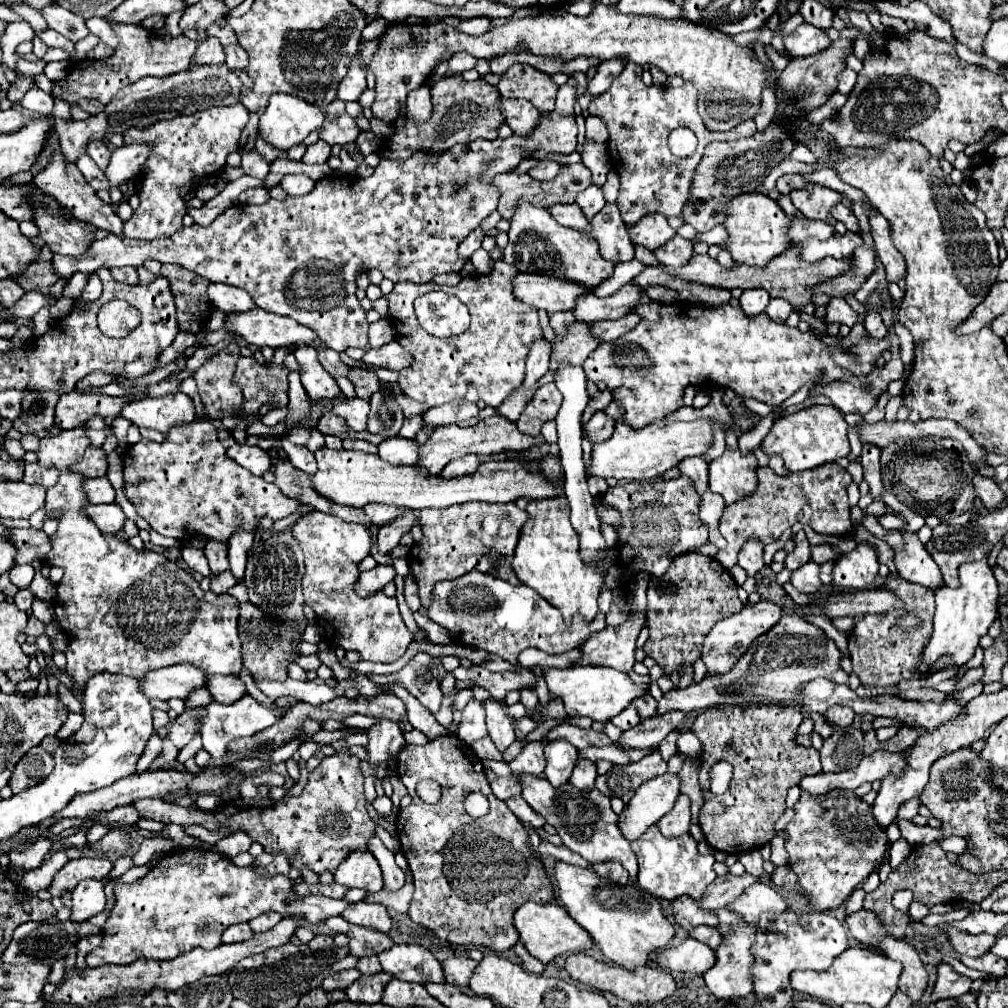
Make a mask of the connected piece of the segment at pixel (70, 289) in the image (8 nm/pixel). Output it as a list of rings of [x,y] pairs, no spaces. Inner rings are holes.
[[[76,273],[74,277],[70,277],[70,279],[68,279],[68,283],[66,283],[66,287],[64,287],[62,295],[64,295],[64,297],[68,297],[68,299],[78,299],[78,297],[82,295],[82,291],[84,291],[86,283],[88,283],[86,273]]]

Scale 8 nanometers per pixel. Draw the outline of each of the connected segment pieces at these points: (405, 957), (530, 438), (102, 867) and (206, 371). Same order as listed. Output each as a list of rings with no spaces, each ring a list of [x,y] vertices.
[[[394,945],[378,953],[380,965],[396,979],[412,983],[442,983],[444,973],[434,953],[422,945]]]
[[[494,415],[490,419],[482,419],[478,421],[474,427],[458,427],[458,425],[446,425],[446,427],[438,427],[428,441],[420,447],[420,463],[416,463],[418,467],[424,467],[428,473],[436,475],[442,471],[442,467],[452,461],[458,459],[466,453],[474,453],[474,455],[498,455],[504,451],[526,451],[526,447],[538,447],[542,445],[546,439],[542,437],[542,433],[538,435],[522,435],[516,427],[514,421],[502,417],[502,415]]]
[[[82,857],[68,861],[54,877],[50,885],[52,897],[62,895],[64,891],[72,891],[82,879],[104,879],[112,871],[114,863],[108,857]]]
[[[230,343],[226,349],[210,357],[200,369],[194,371],[194,381],[206,411],[206,417],[226,419],[236,417],[242,409],[244,395],[234,383],[234,367],[240,357],[238,343]]]

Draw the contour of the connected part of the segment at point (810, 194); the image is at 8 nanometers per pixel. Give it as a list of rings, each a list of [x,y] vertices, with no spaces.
[[[808,185],[804,189],[792,191],[790,199],[796,209],[800,209],[808,219],[824,221],[834,225],[836,219],[830,215],[830,209],[840,201],[840,193],[832,191],[824,185]]]

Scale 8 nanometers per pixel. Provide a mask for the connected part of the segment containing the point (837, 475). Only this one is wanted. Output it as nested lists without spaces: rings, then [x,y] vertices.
[[[826,463],[814,471],[804,473],[790,473],[790,475],[776,475],[770,467],[758,467],[758,487],[754,495],[740,499],[724,509],[720,519],[720,533],[728,541],[724,551],[718,551],[716,559],[726,567],[732,569],[738,561],[740,547],[750,539],[760,539],[762,543],[776,541],[782,531],[790,529],[794,523],[810,525],[816,533],[826,535],[846,535],[852,531],[850,523],[850,505],[846,489],[852,483],[852,475],[838,467],[836,463]]]

